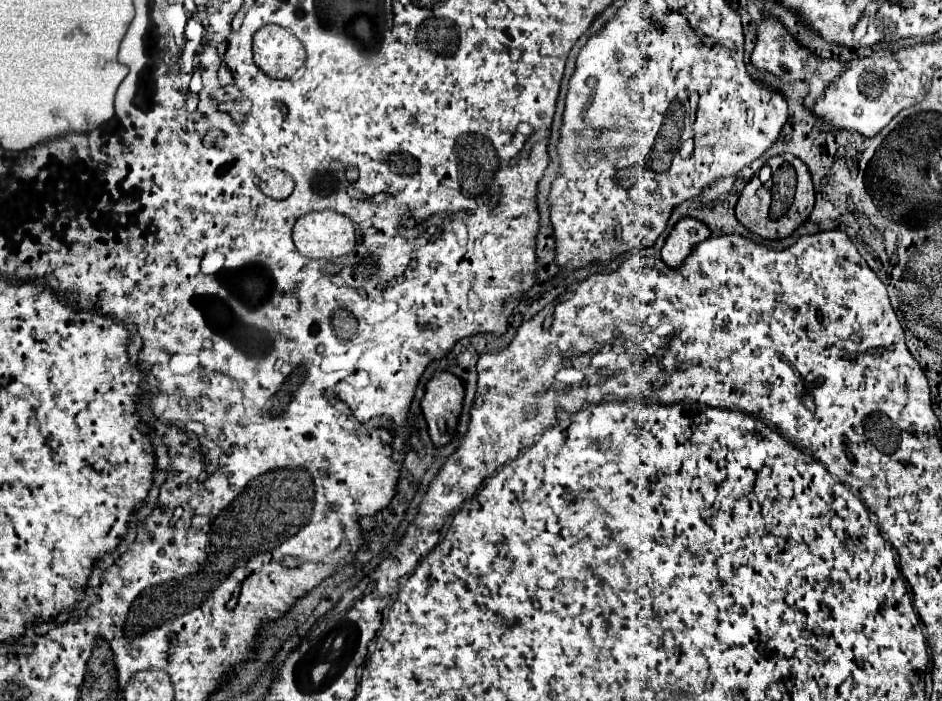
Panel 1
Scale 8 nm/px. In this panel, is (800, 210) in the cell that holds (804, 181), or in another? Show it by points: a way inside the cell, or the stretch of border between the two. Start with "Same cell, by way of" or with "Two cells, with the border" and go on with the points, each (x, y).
Same cell, by way of (801, 197)

